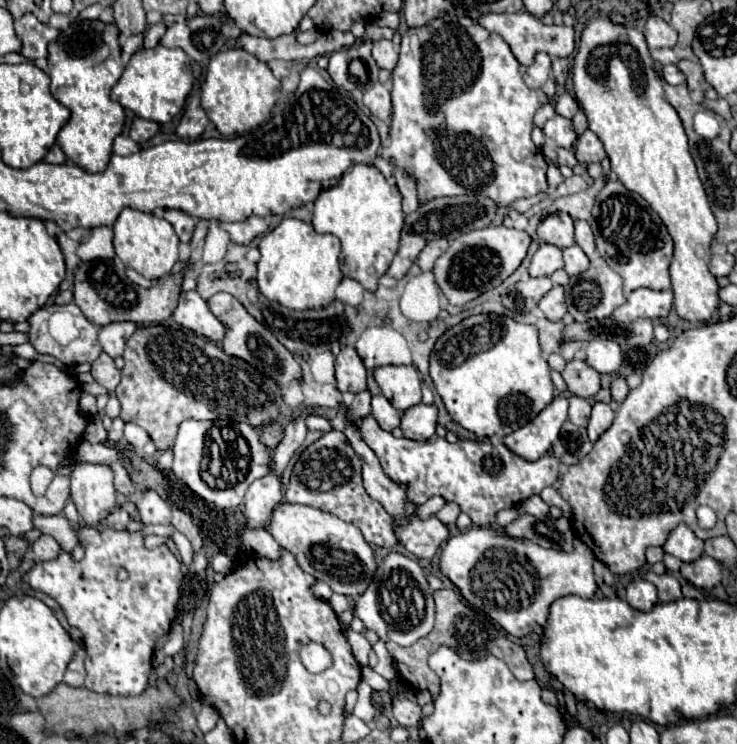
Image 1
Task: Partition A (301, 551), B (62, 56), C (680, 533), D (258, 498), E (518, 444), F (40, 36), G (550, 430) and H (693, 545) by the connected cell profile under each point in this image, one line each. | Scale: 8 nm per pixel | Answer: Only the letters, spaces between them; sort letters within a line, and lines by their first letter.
A
B
C H
D
E G
F

